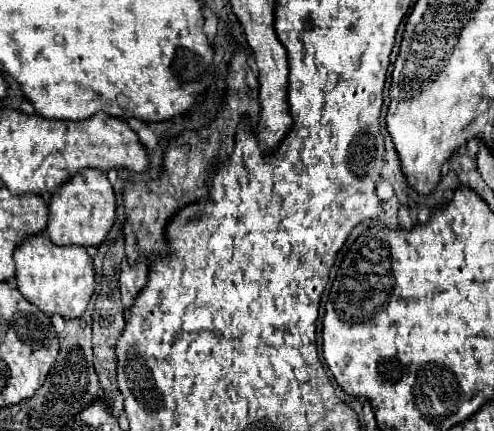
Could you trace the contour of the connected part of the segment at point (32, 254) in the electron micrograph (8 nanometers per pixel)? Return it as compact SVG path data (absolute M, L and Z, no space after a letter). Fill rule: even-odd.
M41 233L41 235L29 237L27 243L15 249L15 267L17 267L17 273L15 273L17 289L23 293L23 297L27 297L29 303L37 305L45 315L61 315L65 319L79 319L85 313L87 303L95 291L95 269L93 269L93 259L87 255L83 247L51 245L51 239L45 233Z

